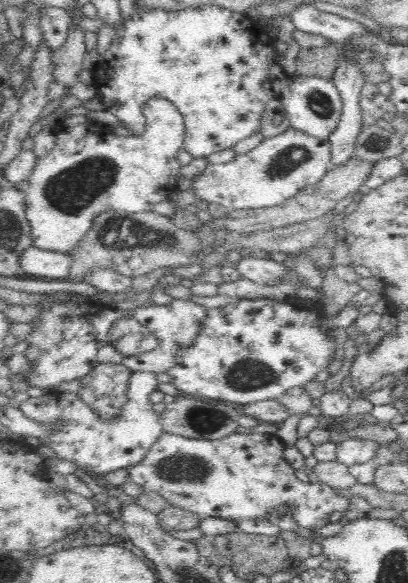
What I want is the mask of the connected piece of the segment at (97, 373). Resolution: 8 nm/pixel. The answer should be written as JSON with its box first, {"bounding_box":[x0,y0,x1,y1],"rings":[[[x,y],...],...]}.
{"bounding_box":[79,362,132,420],"rings":[[[102,362],[79,379],[80,400],[103,420],[116,418],[128,400],[132,371],[121,364]]]}

